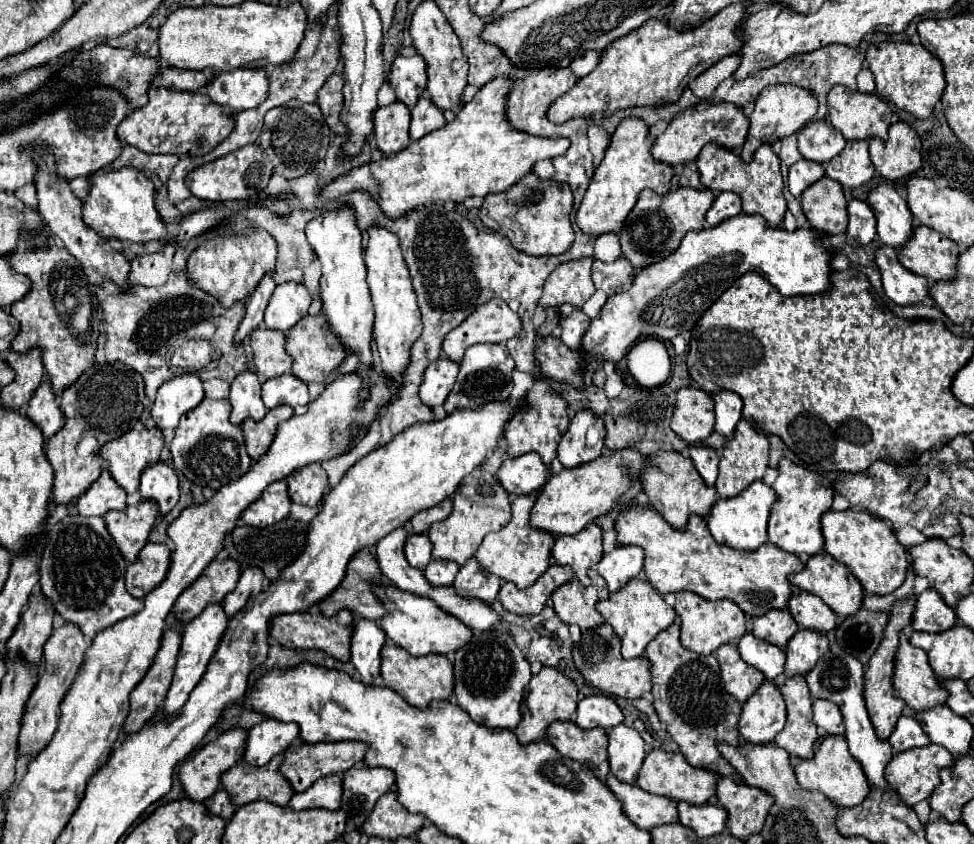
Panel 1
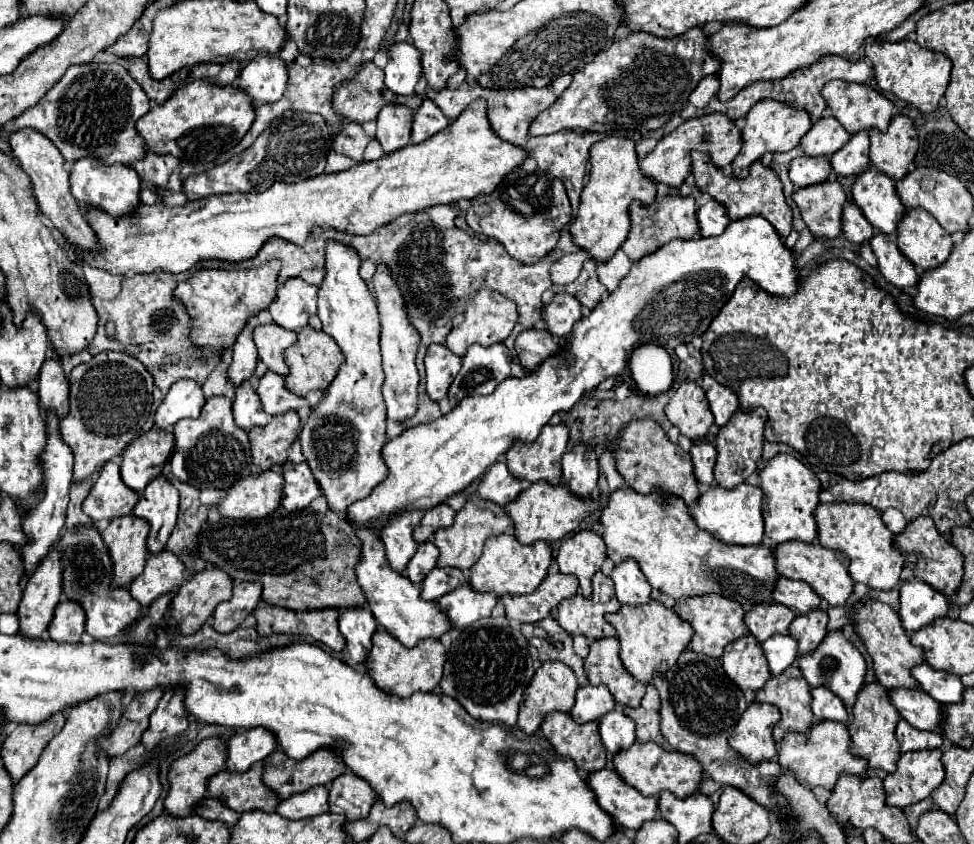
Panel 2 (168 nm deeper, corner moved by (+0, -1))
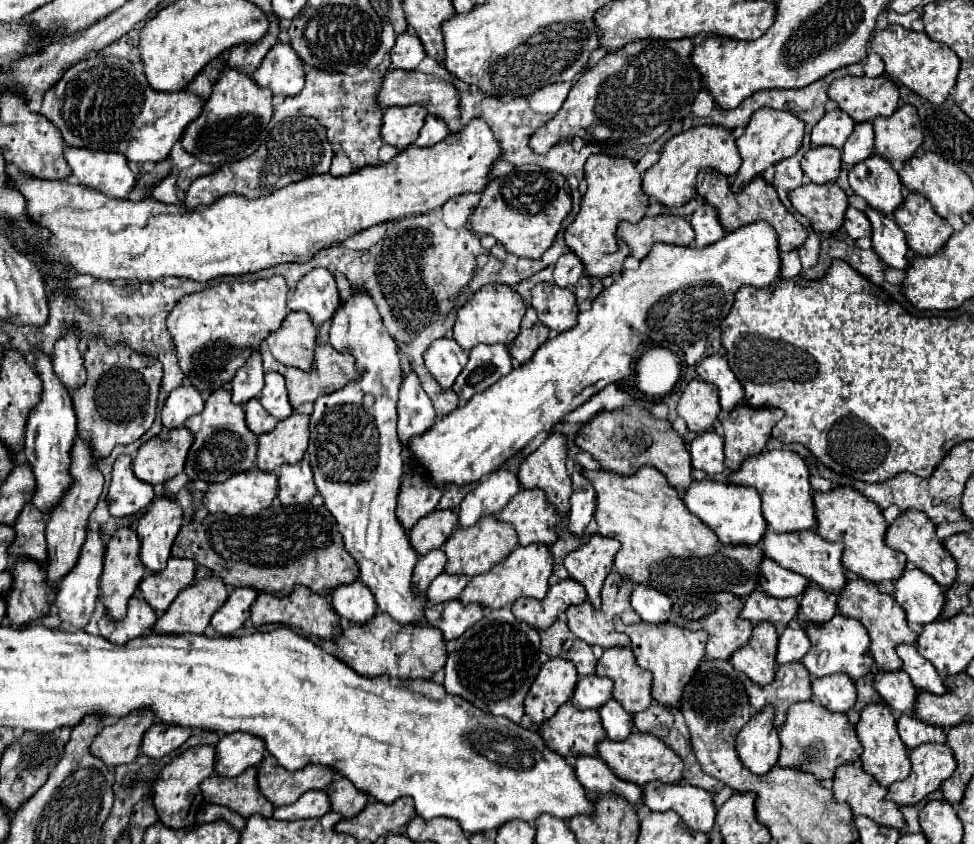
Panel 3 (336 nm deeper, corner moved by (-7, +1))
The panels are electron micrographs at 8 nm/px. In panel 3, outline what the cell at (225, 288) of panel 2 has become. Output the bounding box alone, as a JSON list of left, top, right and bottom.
[166,275,288,393]

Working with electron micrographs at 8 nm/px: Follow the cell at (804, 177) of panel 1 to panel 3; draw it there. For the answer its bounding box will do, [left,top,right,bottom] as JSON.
[802,147,842,183]

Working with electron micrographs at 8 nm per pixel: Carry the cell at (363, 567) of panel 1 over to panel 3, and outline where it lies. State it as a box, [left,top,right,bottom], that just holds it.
[172,499,358,597]

